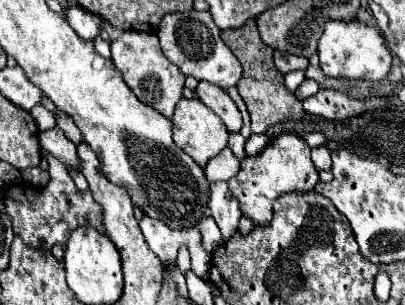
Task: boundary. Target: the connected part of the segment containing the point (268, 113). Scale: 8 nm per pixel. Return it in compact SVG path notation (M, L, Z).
M249 20L241 30L225 30L221 32L221 36L223 36L223 42L231 48L231 52L237 56L237 60L243 66L243 76L237 82L237 90L251 114L251 130L255 134L265 134L267 128L277 122L301 120L305 116L301 102L295 98L295 94L289 94L289 90L285 90L283 76L273 66L273 50L261 42L255 20Z

